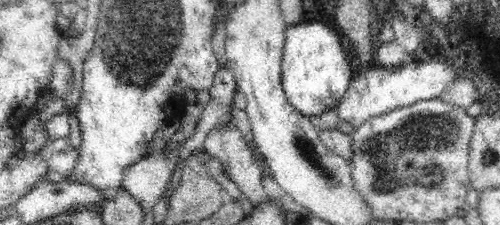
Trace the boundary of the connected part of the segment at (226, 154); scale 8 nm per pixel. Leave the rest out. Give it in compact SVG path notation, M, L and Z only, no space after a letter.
M234 124L211 129L209 135L205 137L203 147L208 150L211 157L222 163L230 179L252 205L270 200L262 188L262 169L255 161L242 133Z

